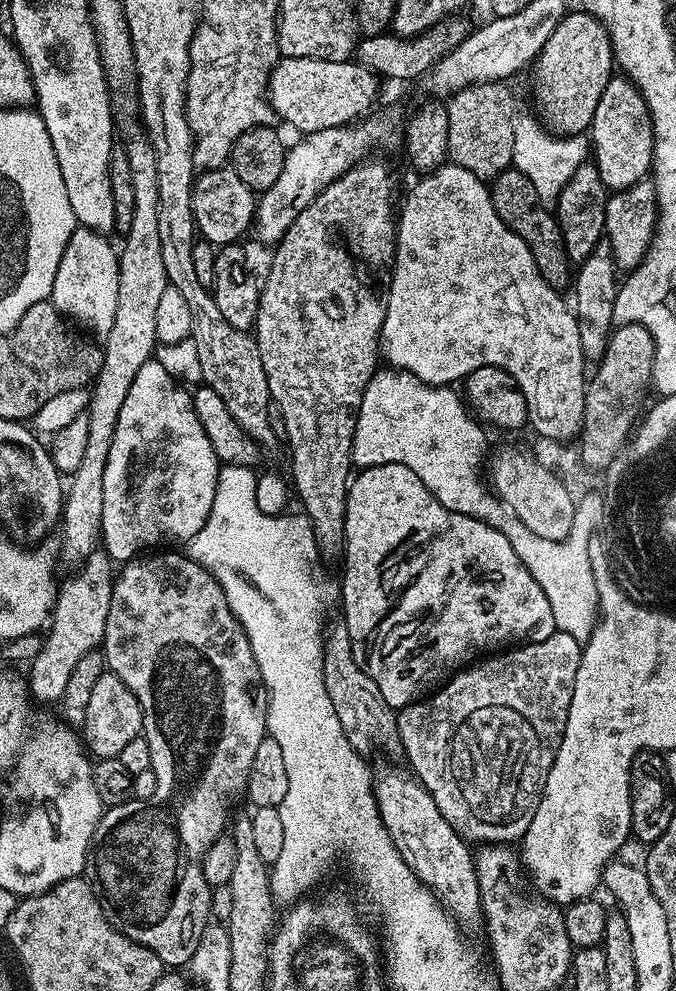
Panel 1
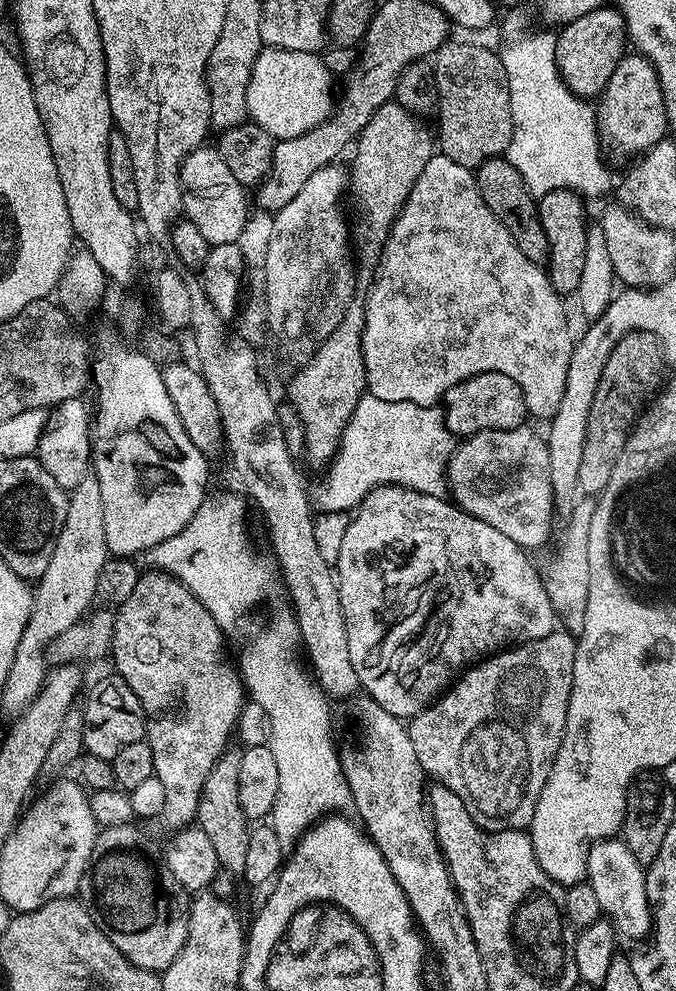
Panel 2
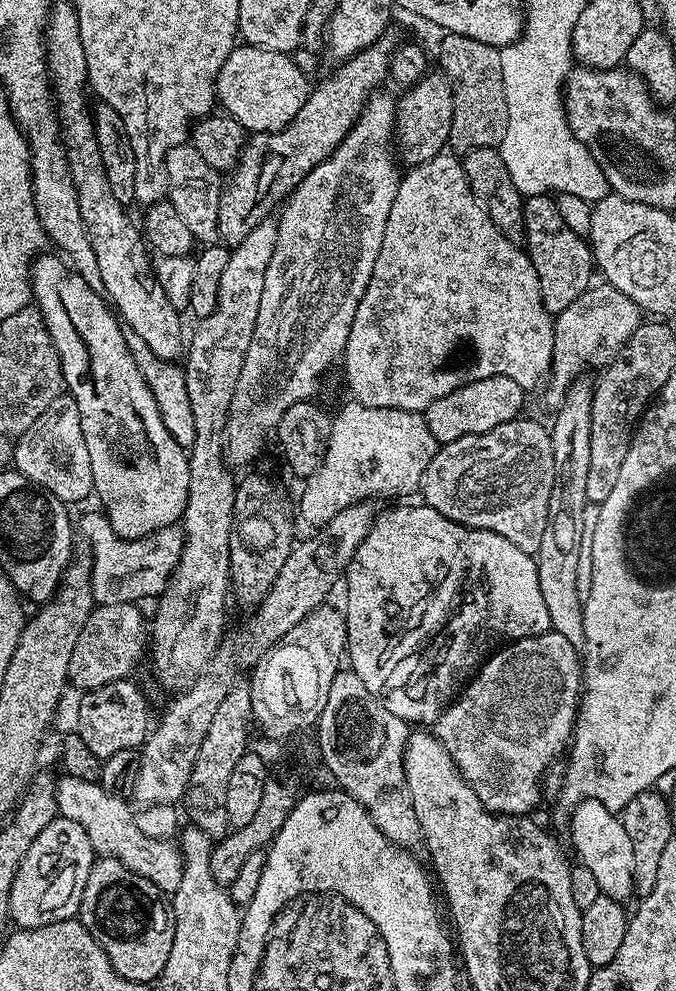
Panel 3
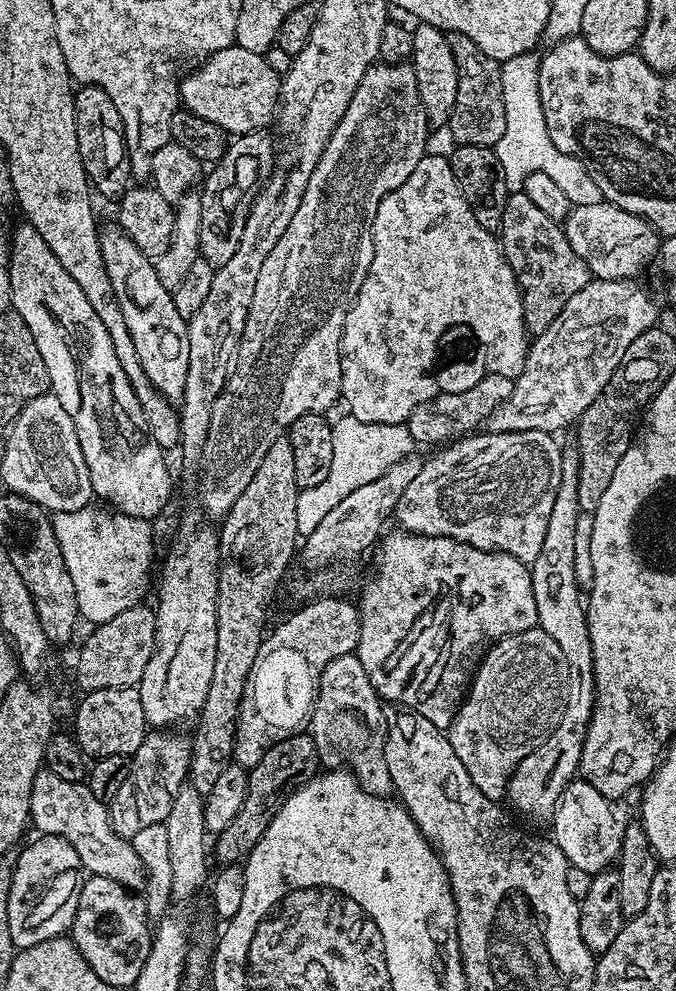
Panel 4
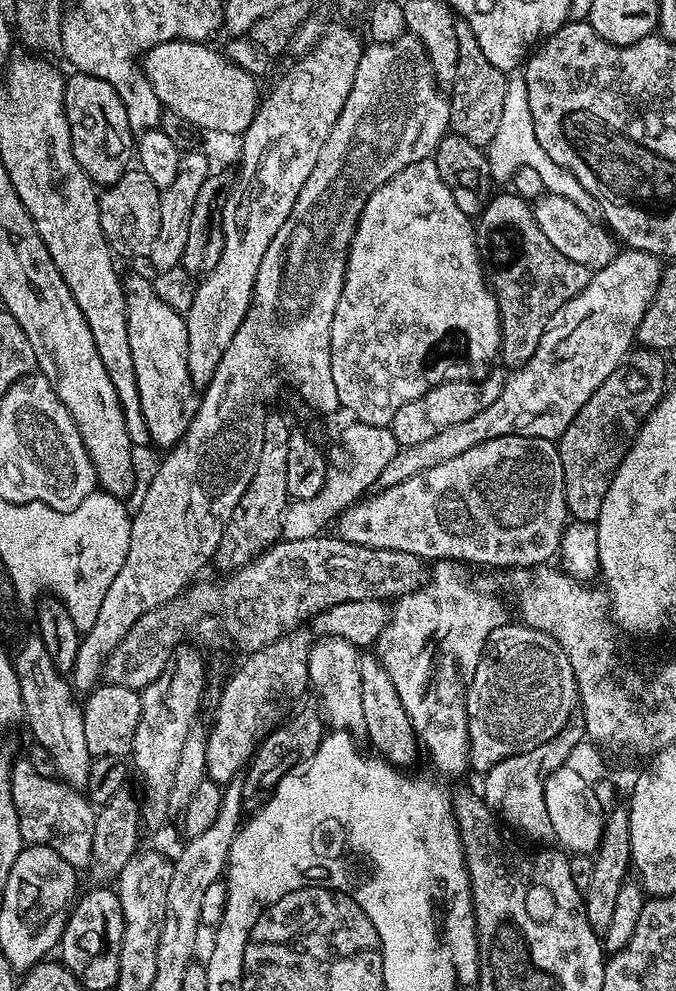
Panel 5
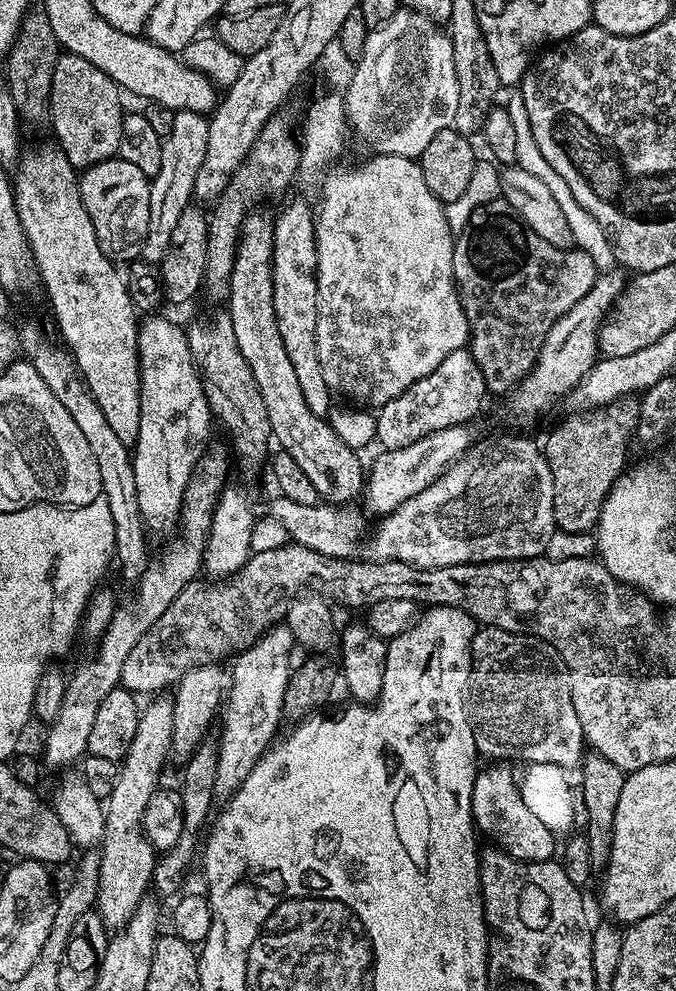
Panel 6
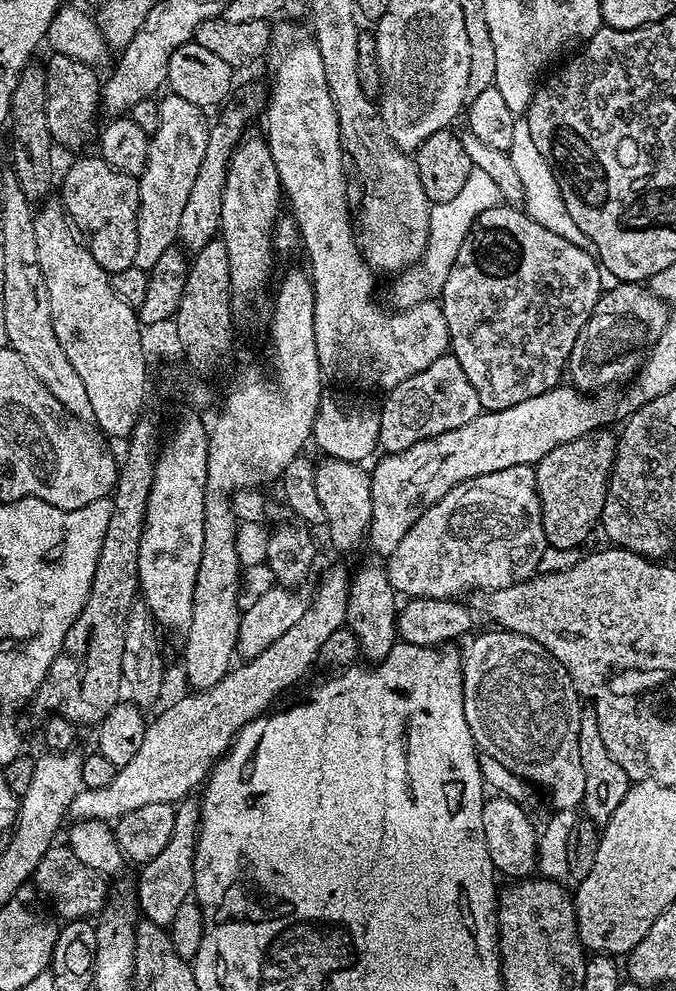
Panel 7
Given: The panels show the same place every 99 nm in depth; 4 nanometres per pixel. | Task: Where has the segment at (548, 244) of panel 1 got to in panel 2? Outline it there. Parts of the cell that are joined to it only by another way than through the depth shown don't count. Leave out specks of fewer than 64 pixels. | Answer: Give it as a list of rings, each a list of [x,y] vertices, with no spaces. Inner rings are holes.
[[[495,156],[475,169],[476,185],[490,210],[510,230],[514,242],[530,258],[530,262],[544,266],[548,262],[548,243],[542,230],[542,222],[538,211],[537,201],[531,192],[524,187],[522,174],[514,170],[514,166],[504,156]]]

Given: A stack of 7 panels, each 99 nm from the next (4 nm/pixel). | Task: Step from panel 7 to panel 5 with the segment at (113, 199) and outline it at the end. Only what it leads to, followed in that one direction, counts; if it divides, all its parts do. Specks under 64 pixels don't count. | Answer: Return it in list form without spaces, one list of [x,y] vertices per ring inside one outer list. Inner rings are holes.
[[[139,170],[125,172],[118,182],[107,185],[99,193],[100,225],[108,240],[108,247],[117,257],[147,257],[150,246],[154,246],[154,238],[158,238],[160,193],[161,189],[156,188],[154,182],[150,182],[150,178]]]

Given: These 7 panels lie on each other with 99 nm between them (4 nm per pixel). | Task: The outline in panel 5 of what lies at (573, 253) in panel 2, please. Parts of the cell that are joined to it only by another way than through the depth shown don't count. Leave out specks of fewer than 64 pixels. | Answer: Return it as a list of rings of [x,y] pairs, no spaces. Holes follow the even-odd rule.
[[[506,190],[501,196],[493,195],[484,205],[478,219],[475,221],[476,249],[485,257],[490,271],[486,279],[496,295],[498,310],[500,311],[500,354],[499,363],[504,363],[508,370],[515,370],[526,366],[530,358],[534,358],[534,350],[538,350],[538,342],[542,334],[551,324],[554,314],[570,302],[588,284],[590,270],[578,262],[566,258],[542,234],[542,226],[538,226],[533,205],[512,190]]]

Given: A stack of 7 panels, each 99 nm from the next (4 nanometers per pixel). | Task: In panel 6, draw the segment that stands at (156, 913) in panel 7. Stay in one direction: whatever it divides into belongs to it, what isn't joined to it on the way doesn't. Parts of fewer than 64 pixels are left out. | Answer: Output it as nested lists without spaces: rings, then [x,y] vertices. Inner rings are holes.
[[[204,742],[196,749],[191,757],[183,765],[184,781],[178,785],[180,803],[184,814],[184,833],[178,838],[174,847],[167,849],[159,857],[155,870],[152,872],[152,884],[164,896],[175,897],[181,891],[180,883],[184,880],[184,874],[196,846],[195,832],[204,824],[208,811],[214,808],[212,795],[214,794],[214,774],[218,770],[217,745]]]

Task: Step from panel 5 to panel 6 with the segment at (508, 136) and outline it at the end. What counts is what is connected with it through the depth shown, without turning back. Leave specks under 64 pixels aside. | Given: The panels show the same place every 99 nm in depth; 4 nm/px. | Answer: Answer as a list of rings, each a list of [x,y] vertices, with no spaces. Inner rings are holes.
[[[512,94],[512,97],[506,102],[506,109],[509,112],[510,121],[514,124],[517,139],[516,164],[525,168],[530,174],[534,174],[534,178],[546,182],[550,194],[554,194],[554,202],[558,202],[558,206],[562,209],[562,216],[566,218],[566,224],[572,234],[575,247],[579,248],[581,252],[590,254],[594,266],[601,273],[613,271],[617,267],[616,255],[612,250],[612,242],[608,239],[607,232],[594,218],[594,214],[590,214],[590,210],[586,210],[580,205],[578,198],[574,198],[574,194],[570,194],[570,186],[566,186],[562,174],[558,174],[558,170],[549,168],[546,158],[542,158],[542,154],[538,150],[538,142],[534,142],[532,137],[530,118],[526,118],[526,106],[523,98],[518,94]]]

